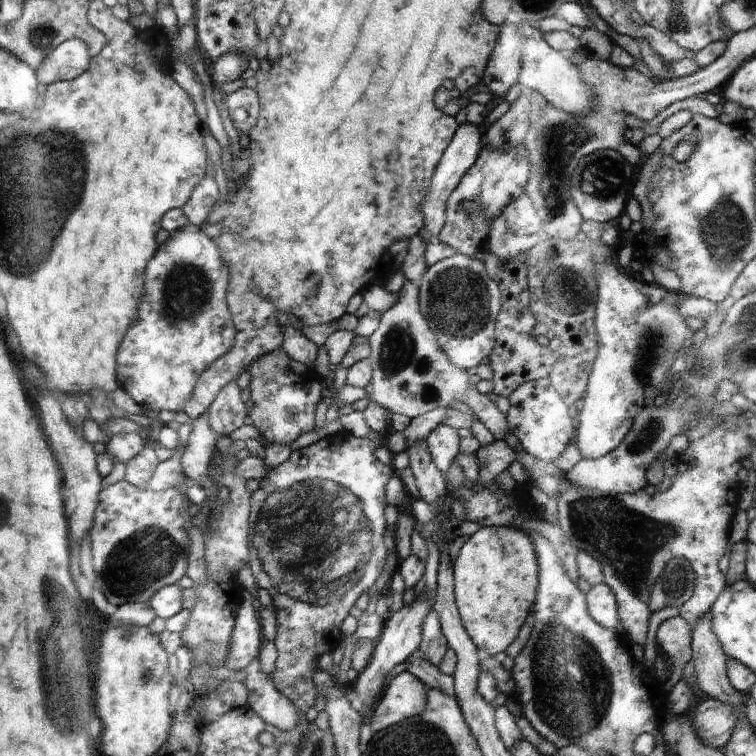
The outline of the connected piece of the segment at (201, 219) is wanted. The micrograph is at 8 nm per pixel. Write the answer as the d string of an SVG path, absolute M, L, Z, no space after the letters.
M208 174L196 185L190 200L187 201L186 205L181 206L181 209L184 211L189 223L200 226L206 222L212 206L221 198L214 176Z

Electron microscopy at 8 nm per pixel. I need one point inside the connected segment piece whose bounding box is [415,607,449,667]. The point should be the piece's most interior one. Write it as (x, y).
(433, 645)

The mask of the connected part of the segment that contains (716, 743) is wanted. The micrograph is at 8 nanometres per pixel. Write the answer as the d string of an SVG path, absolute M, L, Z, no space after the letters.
M708 698L690 711L700 740L716 749L722 749L731 740L739 717L728 703Z

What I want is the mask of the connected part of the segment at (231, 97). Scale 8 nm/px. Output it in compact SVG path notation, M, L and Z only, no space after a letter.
M242 87L227 95L228 114L234 128L249 135L260 116L260 101L258 93L249 87Z

